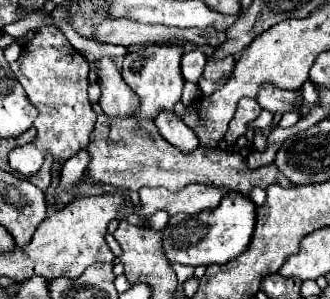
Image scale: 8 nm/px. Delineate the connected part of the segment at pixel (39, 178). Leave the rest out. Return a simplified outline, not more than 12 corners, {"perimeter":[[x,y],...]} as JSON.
{"perimeter":[[52,156],[34,176],[20,176],[36,186],[50,186]]}

